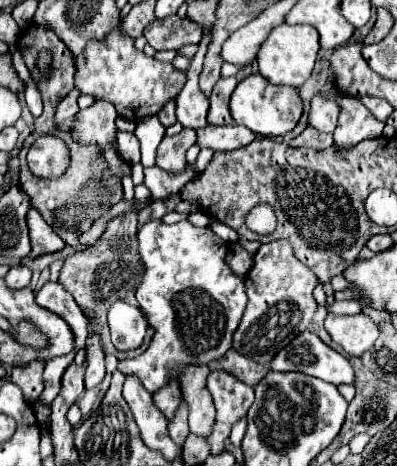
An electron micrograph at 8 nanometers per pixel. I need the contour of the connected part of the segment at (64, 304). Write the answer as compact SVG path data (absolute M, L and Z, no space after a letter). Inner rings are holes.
M47 282L37 294L37 304L55 312L57 316L65 318L69 322L69 326L73 326L73 334L75 334L75 352L81 350L85 346L85 338L87 338L87 318L83 314L83 310L77 306L77 302L73 300L73 296L59 284L59 282Z

